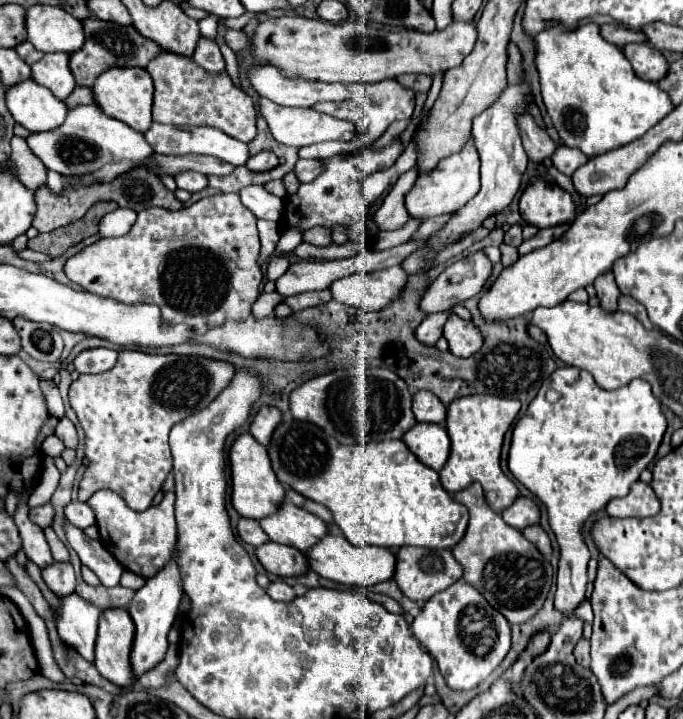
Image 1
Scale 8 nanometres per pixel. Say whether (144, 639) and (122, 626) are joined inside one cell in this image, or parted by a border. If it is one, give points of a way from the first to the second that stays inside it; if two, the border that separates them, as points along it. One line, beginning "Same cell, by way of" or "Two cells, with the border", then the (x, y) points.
Two cells, with the border (127, 608), (135, 625), (135, 635), (129, 662), (132, 666), (132, 677), (137, 682)

